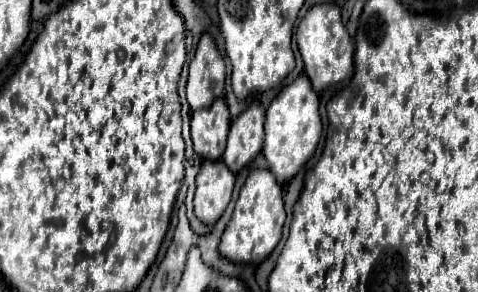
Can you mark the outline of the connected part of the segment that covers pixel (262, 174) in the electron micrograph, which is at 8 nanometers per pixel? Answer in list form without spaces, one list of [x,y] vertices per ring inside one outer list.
[[[253,170],[241,188],[241,196],[237,200],[233,218],[229,220],[221,236],[219,254],[235,264],[261,264],[279,244],[283,222],[283,188],[273,180],[273,176],[267,170]]]

